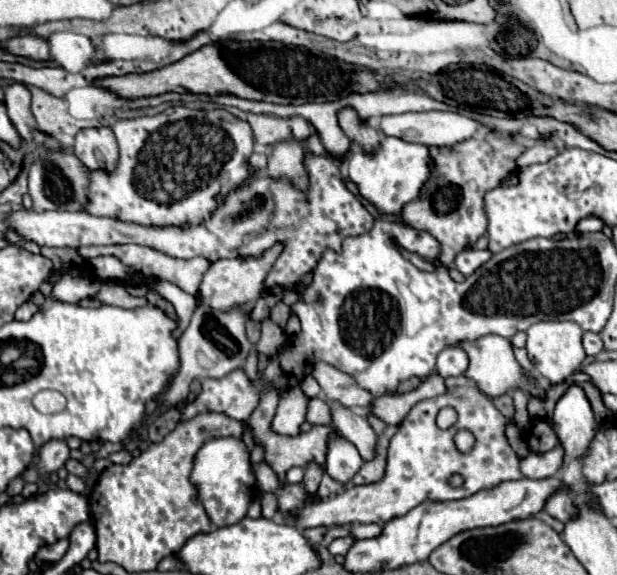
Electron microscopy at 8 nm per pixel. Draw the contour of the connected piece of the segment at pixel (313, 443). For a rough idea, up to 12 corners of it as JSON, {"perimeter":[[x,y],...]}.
{"perimeter":[[270,381],[248,423],[266,449],[266,463],[284,473],[324,465],[334,425],[284,437],[270,431],[280,393]]}

